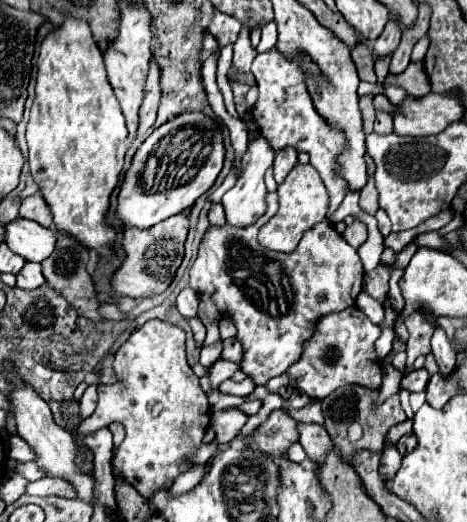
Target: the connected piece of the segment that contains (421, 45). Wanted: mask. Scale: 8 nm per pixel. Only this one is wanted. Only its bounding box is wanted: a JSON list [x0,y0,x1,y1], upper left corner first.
[411,33,430,61]

